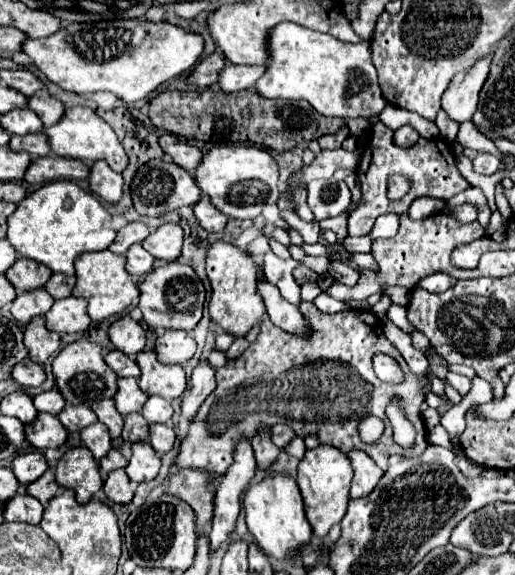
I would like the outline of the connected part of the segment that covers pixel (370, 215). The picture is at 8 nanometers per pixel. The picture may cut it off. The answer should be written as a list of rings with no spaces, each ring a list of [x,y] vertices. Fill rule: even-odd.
[[[371,117],[371,123],[373,123],[371,139],[369,139],[367,147],[363,149],[363,157],[361,157],[361,163],[357,169],[357,177],[361,181],[365,203],[349,215],[348,235],[352,237],[368,235],[379,215],[385,215],[385,213],[403,215],[403,213],[407,213],[411,201],[415,201],[417,197],[437,197],[437,199],[447,201],[453,195],[457,195],[469,187],[469,183],[461,177],[461,173],[455,167],[455,155],[451,151],[451,143],[447,143],[445,139],[423,139],[421,137],[417,141],[417,145],[413,145],[411,149],[401,149],[393,143],[389,127],[385,127],[377,117]],[[391,175],[403,175],[411,183],[409,193],[397,201],[391,201],[387,197]]]

